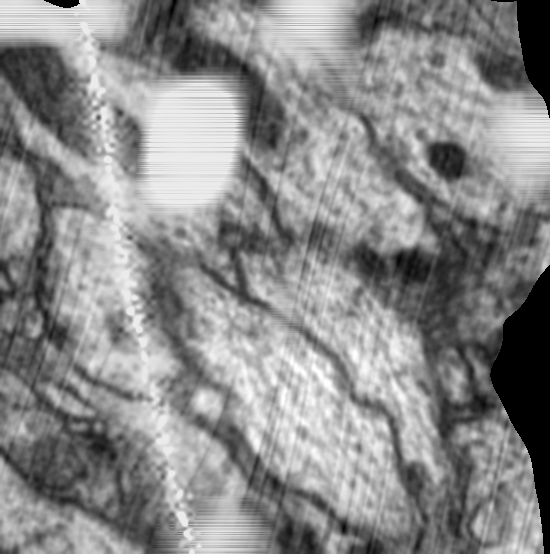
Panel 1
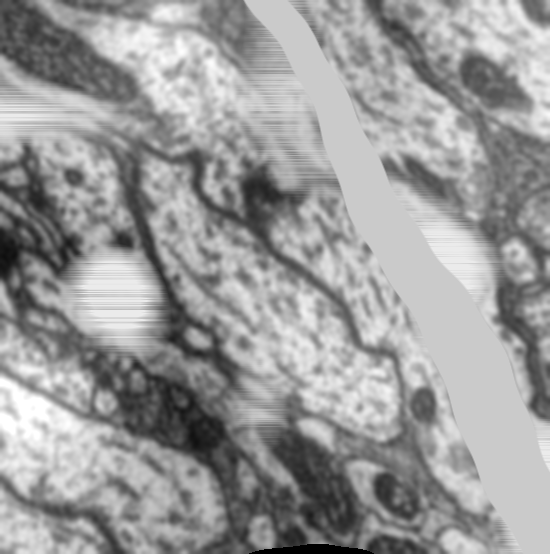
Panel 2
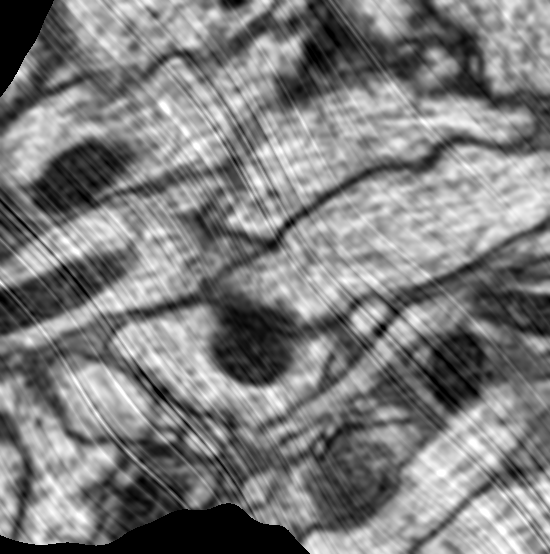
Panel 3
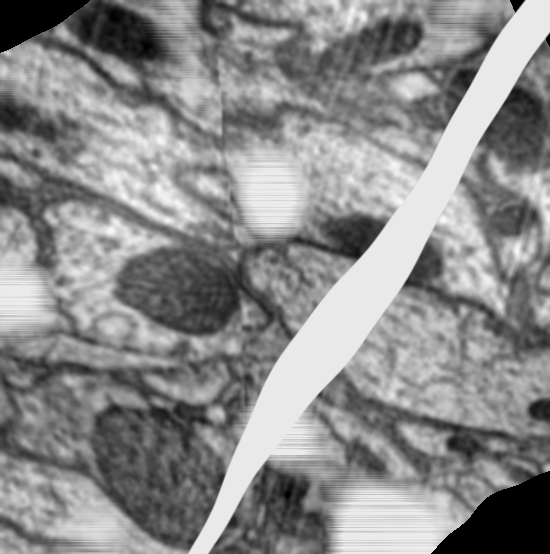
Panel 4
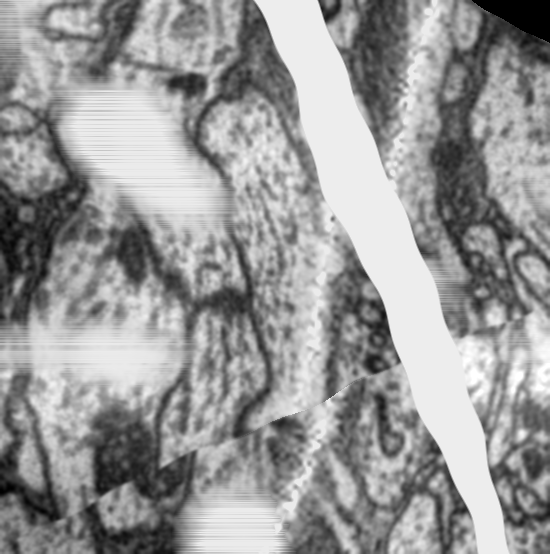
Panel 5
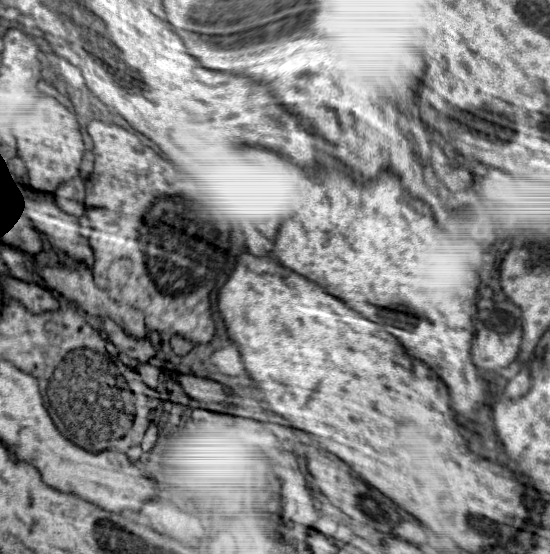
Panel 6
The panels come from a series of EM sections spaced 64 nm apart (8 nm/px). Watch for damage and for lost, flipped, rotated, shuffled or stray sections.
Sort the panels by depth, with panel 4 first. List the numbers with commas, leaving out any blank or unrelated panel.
4, 6, 3, 1, 2, 5

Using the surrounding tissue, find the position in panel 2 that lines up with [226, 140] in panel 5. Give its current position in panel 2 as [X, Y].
[373, 381]

